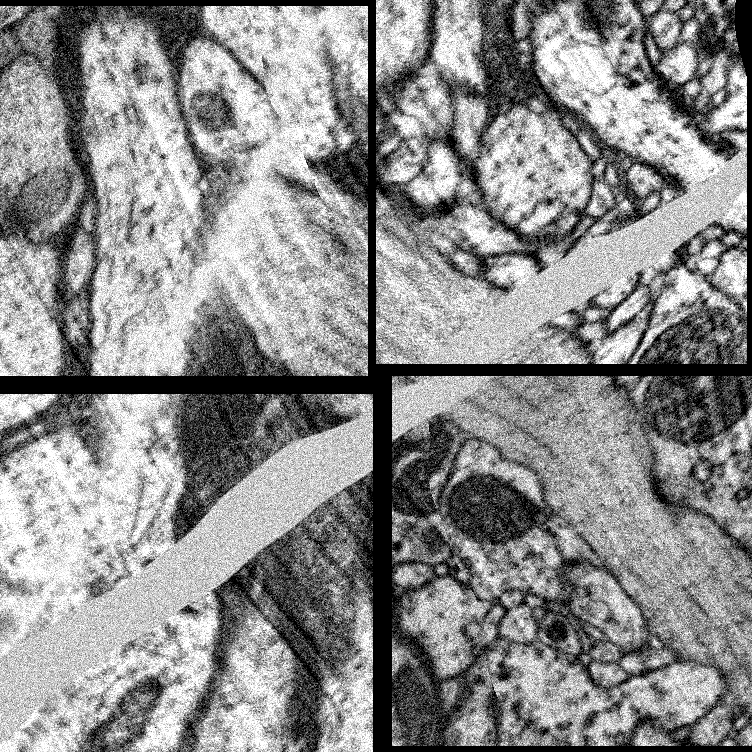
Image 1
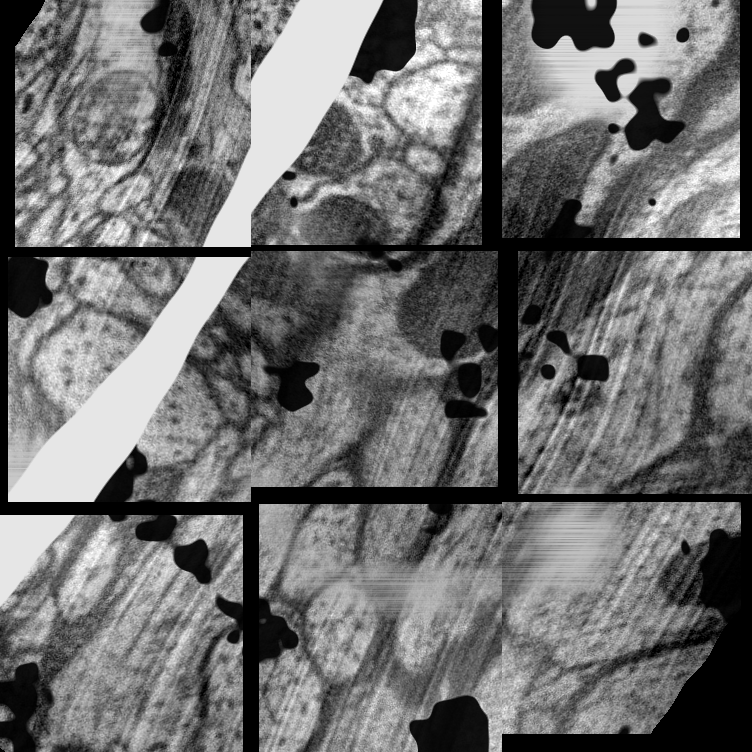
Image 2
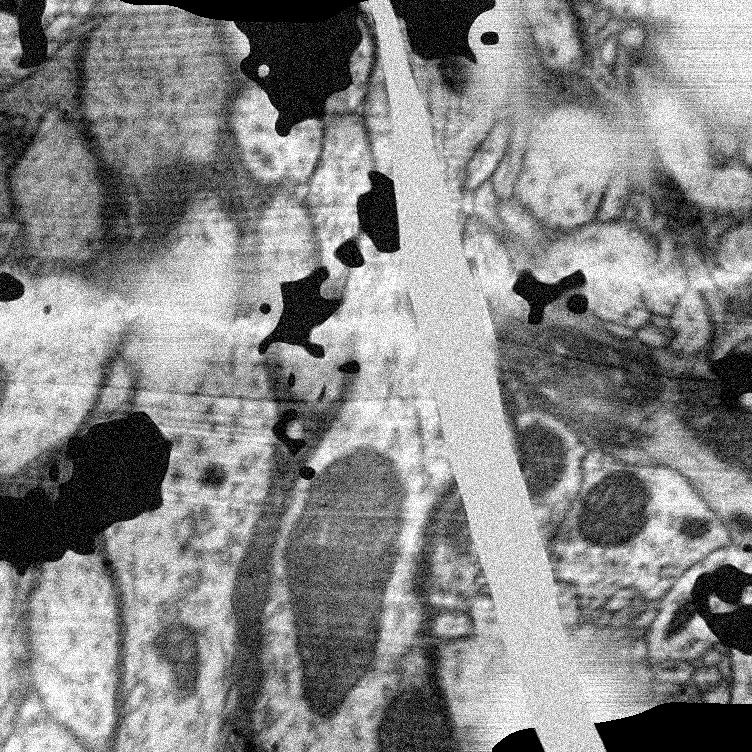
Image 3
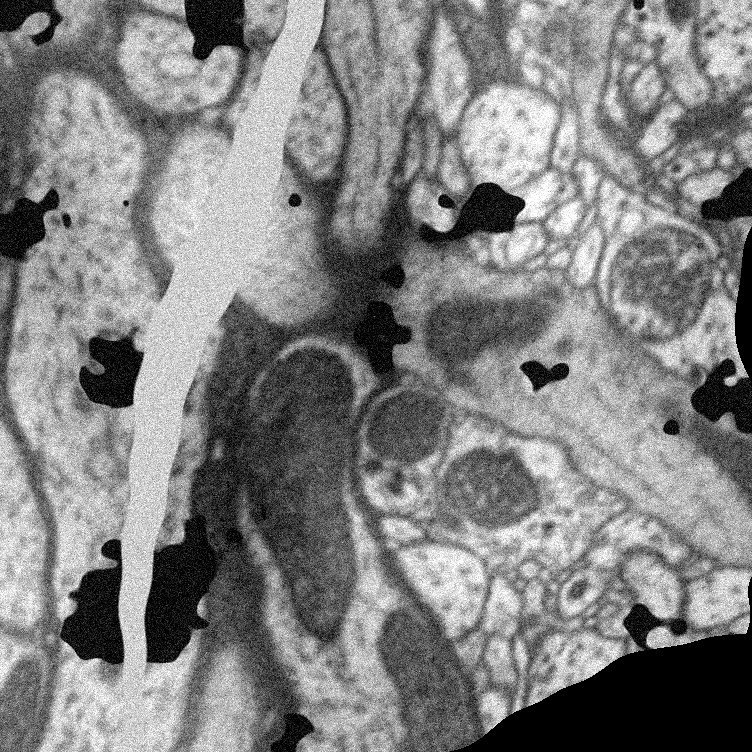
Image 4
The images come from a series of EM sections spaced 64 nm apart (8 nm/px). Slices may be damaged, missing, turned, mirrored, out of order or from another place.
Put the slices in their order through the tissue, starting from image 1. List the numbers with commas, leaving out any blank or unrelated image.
1, 4, 2, 3

